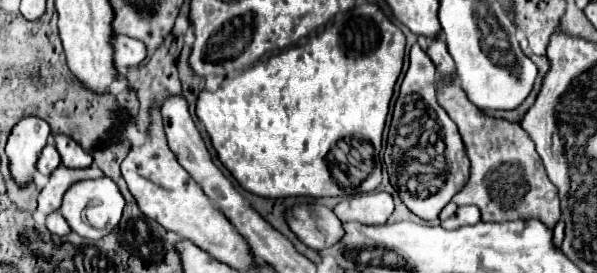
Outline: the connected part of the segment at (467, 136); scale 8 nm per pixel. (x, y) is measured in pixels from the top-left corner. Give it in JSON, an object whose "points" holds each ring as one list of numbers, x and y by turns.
{"points":[[458,76,442,78,438,82,438,104,456,122,470,158,470,178,452,202,458,206,474,204,482,212,484,222,500,222,510,218,542,218,546,226,554,228,560,218,560,202,556,186,548,180,534,142,516,122,486,118,466,96]]}

